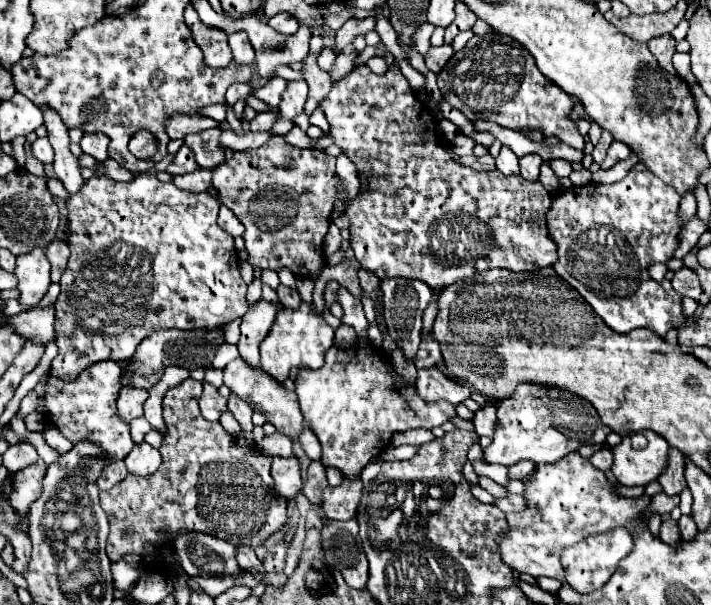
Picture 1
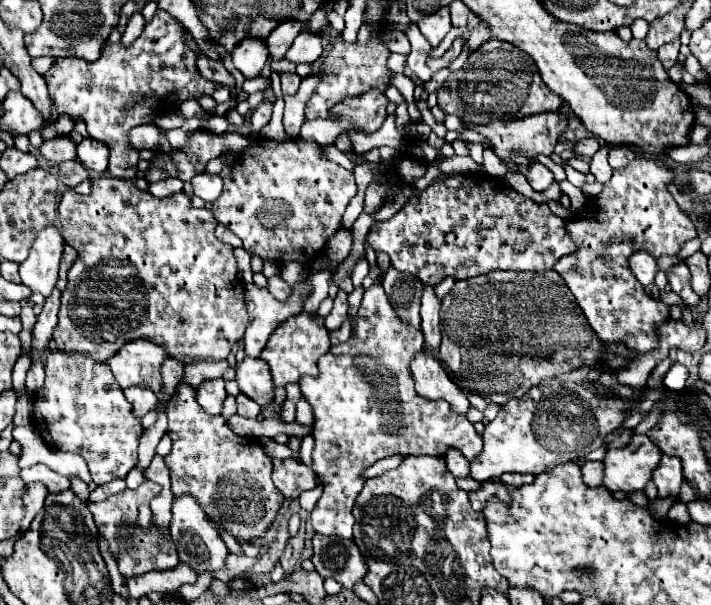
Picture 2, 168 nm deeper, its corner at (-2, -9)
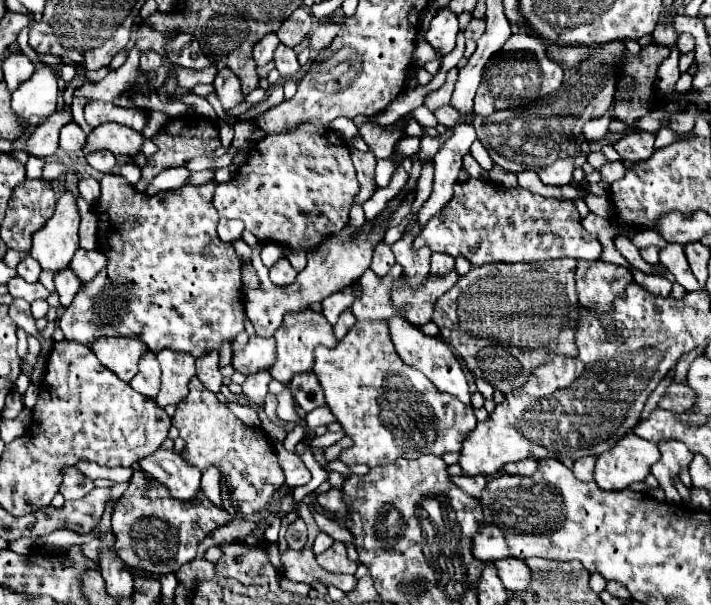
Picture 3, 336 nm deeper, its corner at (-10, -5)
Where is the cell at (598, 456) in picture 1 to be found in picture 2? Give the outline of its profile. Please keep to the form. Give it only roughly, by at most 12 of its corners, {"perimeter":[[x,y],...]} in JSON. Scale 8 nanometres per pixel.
{"perimeter":[[602,462],[582,464],[588,486],[602,484]]}

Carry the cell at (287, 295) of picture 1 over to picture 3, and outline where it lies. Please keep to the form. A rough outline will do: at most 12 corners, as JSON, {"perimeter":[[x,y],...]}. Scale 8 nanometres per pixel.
{"perimeter":[[286,258],[270,268],[270,280],[278,286],[294,282],[296,270]]}

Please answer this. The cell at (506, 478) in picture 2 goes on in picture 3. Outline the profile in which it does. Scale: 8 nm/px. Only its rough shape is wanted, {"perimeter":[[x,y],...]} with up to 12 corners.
{"perimeter":[[524,458],[504,466],[504,472],[530,476],[538,460]]}

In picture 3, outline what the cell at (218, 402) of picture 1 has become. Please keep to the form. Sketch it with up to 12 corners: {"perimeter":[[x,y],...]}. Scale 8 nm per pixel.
{"perimeter":[[218,350],[196,360],[200,382],[218,392],[222,374],[218,370]]}

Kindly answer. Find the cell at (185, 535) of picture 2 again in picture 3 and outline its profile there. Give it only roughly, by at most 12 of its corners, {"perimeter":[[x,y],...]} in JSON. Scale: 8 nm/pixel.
{"perimeter":[[158,448],[138,464],[178,500],[200,492],[202,472],[174,450]]}

